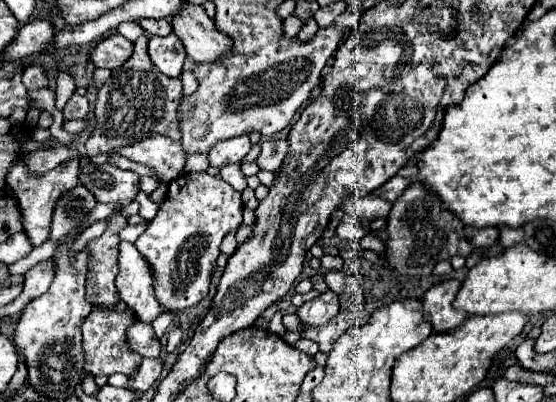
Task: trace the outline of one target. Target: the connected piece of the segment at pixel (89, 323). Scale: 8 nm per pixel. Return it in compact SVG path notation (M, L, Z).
M94 307L92 313L86 317L82 325L82 347L84 347L84 359L86 359L86 371L92 375L112 375L112 373L124 373L130 375L142 361L140 353L132 351L126 341L128 327L136 321L136 313L132 307L126 311L114 311L114 309L102 309Z

